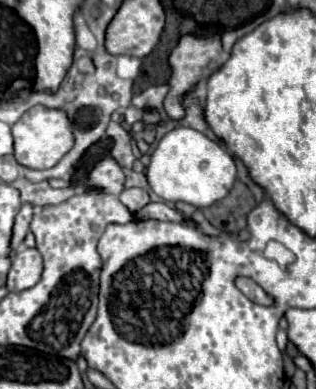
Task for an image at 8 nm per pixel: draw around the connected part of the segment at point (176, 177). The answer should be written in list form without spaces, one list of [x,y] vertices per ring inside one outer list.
[[[175,127],[173,131],[169,131],[159,141],[147,167],[149,187],[163,201],[185,201],[195,207],[209,207],[215,201],[223,199],[231,191],[235,177],[237,165],[223,143],[211,141],[201,131],[195,131],[191,127]]]

